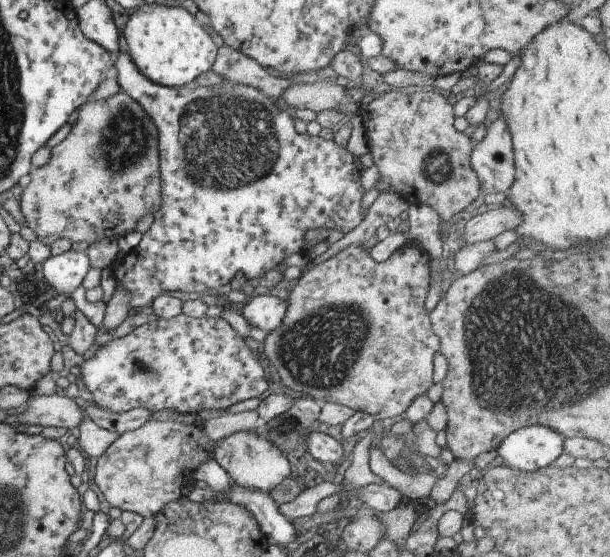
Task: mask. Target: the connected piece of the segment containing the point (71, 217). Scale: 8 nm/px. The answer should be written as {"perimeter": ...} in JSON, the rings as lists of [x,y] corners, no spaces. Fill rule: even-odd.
{"perimeter":[[[121,90],[104,100],[82,103],[70,124],[66,138],[49,148],[48,162],[28,171],[28,183],[18,201],[25,226],[34,232],[36,241],[47,247],[58,238],[66,238],[72,244],[86,242],[89,245],[105,239],[116,241],[126,232],[132,232],[144,214],[154,216],[161,207],[157,128],[148,113]]]}

